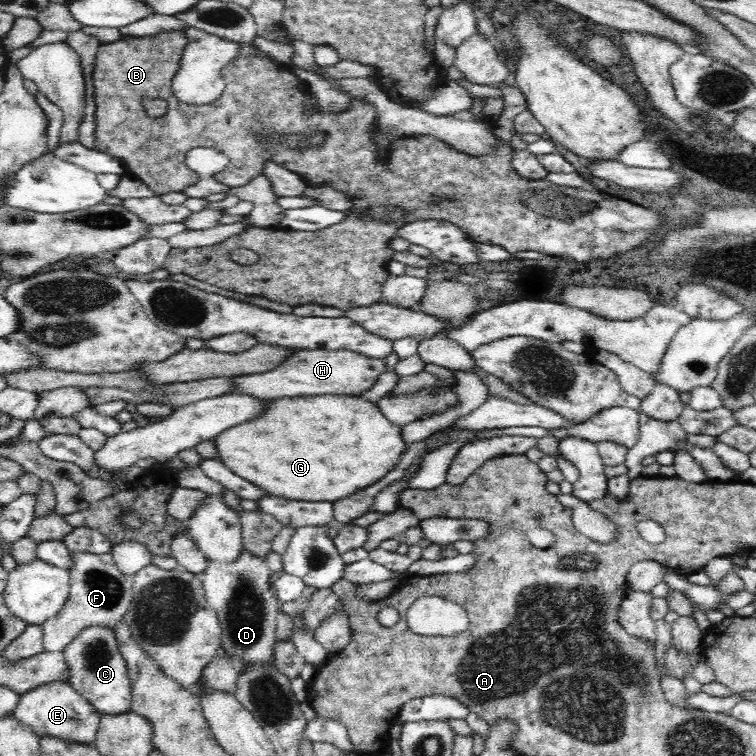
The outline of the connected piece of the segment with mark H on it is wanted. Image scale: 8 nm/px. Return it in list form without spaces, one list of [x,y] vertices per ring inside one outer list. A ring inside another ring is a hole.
[[[300,349],[276,366],[261,374],[232,377],[235,388],[232,394],[244,394],[260,399],[276,399],[282,396],[354,395],[370,391],[376,380],[387,372],[386,359],[377,359],[354,351],[334,349]]]

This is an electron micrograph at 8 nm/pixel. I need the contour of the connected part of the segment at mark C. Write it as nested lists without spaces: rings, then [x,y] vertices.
[[[101,624],[88,626],[62,651],[68,663],[70,683],[100,715],[120,715],[132,711],[132,681],[114,630]]]

